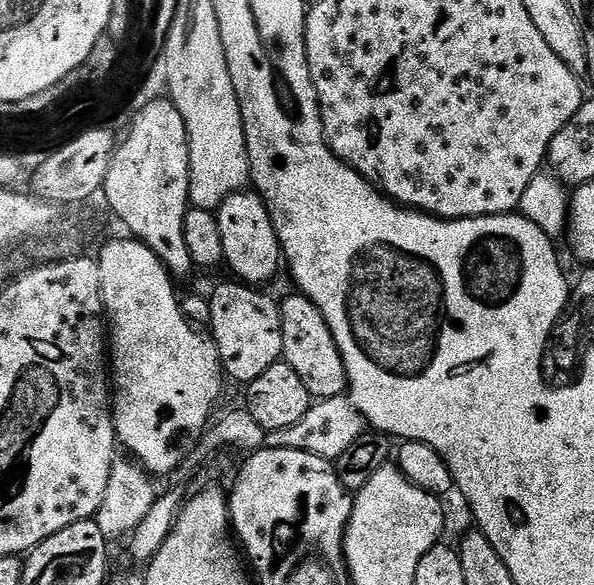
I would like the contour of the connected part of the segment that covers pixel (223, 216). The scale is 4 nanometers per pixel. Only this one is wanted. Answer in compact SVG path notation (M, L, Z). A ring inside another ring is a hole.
M242 191L231 195L223 202L217 210L217 222L219 223L219 235L223 238L224 264L229 265L229 269L238 282L252 285L254 287L265 287L265 284L276 275L282 272L283 258L281 255L281 244L275 235L275 227L271 223L271 215L267 211L265 201L255 191Z

